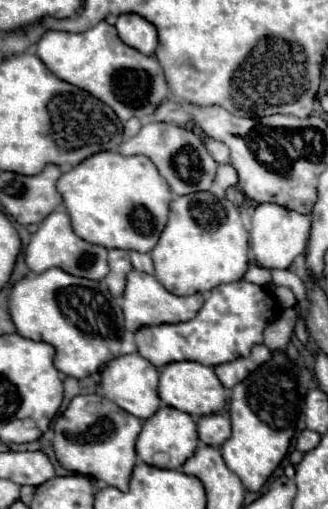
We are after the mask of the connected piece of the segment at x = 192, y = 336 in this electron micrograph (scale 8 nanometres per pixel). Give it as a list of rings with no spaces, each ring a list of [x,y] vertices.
[[[237,281],[209,291],[201,311],[191,321],[139,327],[133,333],[133,339],[139,355],[157,369],[173,361],[197,361],[201,365],[215,367],[217,363],[227,363],[229,359],[249,355],[251,347],[263,341],[263,329],[277,317],[277,311],[281,311],[281,307],[263,287]]]

